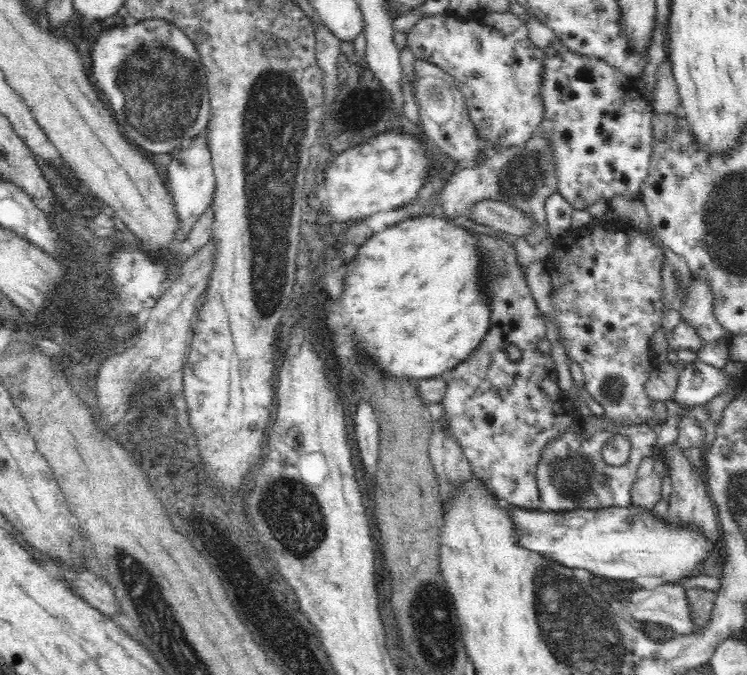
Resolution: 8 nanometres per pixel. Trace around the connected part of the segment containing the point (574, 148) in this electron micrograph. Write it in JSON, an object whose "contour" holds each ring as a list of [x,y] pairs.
{"contour":[[[558,40],[548,50],[546,66],[545,107],[546,116],[539,128],[549,132],[558,157],[560,171],[560,194],[572,207],[586,210],[588,206],[602,199],[608,202],[618,194],[639,197],[640,186],[650,158],[652,131],[650,119],[653,106],[635,86],[634,80],[624,77],[620,71],[606,66],[598,60],[590,60],[568,52]]]}

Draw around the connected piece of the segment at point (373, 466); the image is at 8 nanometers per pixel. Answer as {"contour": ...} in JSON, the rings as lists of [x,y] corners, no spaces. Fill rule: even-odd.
{"contour":[[[360,404],[356,408],[356,436],[362,461],[366,466],[366,474],[370,476],[370,484],[377,472],[377,462],[380,446],[380,421],[373,411],[372,405]]]}

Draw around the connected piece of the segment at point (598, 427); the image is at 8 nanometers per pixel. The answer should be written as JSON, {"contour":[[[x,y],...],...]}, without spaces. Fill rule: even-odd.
{"contour":[[[581,415],[572,422],[570,430],[557,443],[546,448],[546,454],[538,474],[542,493],[541,510],[544,512],[568,512],[586,509],[632,506],[632,490],[639,476],[641,464],[659,455],[657,425],[648,423],[632,428],[615,429],[609,422],[596,415]],[[614,436],[623,436],[630,447],[624,464],[612,466],[606,462],[602,450]]]}

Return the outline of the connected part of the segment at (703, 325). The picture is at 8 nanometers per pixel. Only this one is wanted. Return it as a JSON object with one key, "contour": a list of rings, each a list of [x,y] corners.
{"contour":[[[695,280],[690,300],[684,306],[682,318],[701,332],[704,341],[726,337],[718,324],[715,324],[714,314],[711,311],[710,287],[705,282]]]}

